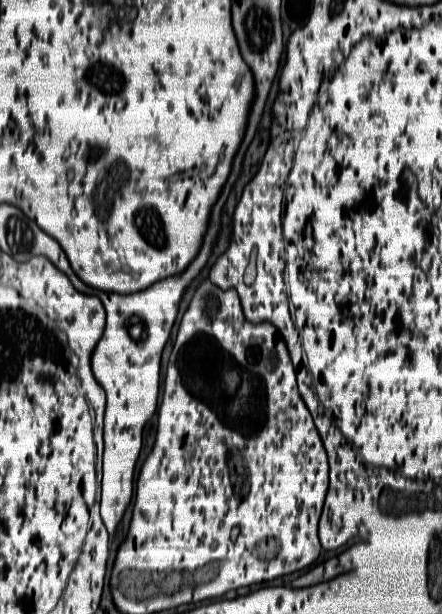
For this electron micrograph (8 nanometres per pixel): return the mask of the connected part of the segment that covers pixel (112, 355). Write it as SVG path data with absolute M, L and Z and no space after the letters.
M203 256L177 278L165 278L147 290L135 294L95 294L107 310L107 328L99 340L91 366L97 382L107 392L105 410L105 452L103 452L103 482L101 482L101 518L109 534L115 534L131 496L133 496L133 474L135 464L143 446L143 428L153 418L159 400L159 376L161 376L161 354L171 336L171 328L179 314L181 298L187 286L199 276L207 260Z

